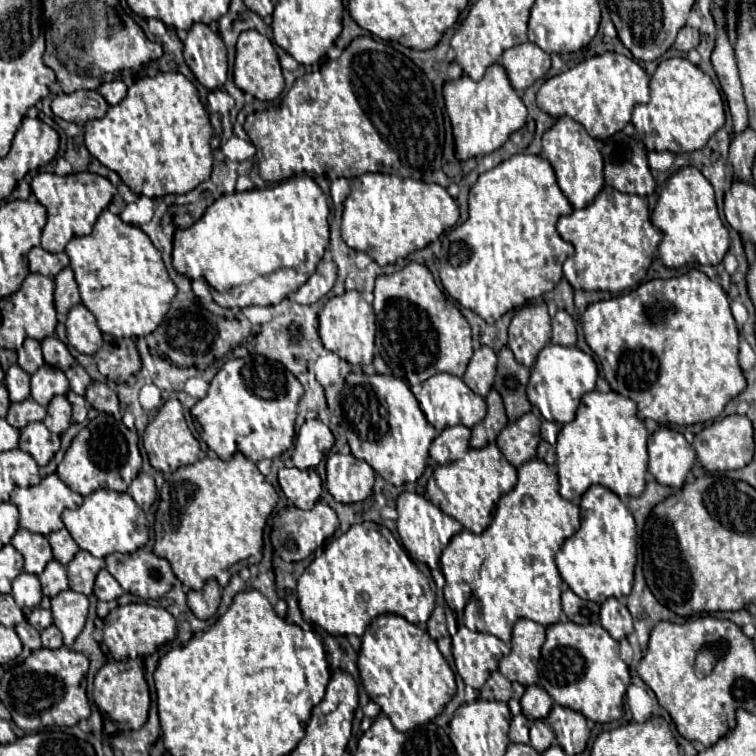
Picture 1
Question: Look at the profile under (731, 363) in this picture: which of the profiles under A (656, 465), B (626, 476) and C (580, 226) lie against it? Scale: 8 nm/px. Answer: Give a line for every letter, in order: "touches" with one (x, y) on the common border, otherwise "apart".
A: touches (668, 425)
B: touches (632, 401)
C: touches (629, 289)

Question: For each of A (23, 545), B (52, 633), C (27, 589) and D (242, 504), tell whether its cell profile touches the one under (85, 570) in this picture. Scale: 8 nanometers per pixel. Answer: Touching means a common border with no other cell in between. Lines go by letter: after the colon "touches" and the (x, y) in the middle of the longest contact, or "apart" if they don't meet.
A: apart
B: apart
C: apart
D: apart

